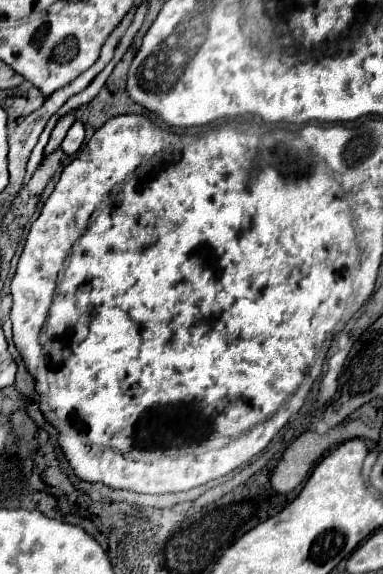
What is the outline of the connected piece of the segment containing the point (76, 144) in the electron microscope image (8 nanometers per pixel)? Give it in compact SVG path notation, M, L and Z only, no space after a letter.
M75 121L75 123L71 125L71 129L67 131L67 137L63 139L61 149L63 149L67 155L75 155L75 153L81 149L83 139L85 139L85 129L83 129L83 123L81 123L81 121Z

